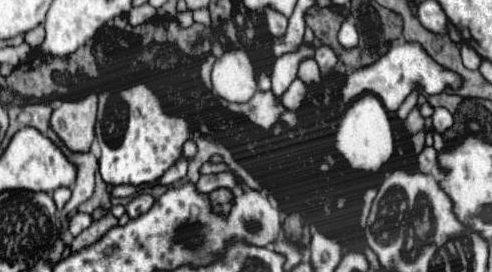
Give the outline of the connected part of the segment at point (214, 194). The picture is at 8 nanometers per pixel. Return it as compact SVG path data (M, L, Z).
M221 187L221 191L211 191L209 199L213 199L213 207L221 207L221 211L229 211L229 199L233 199L233 191L225 191L225 187Z

